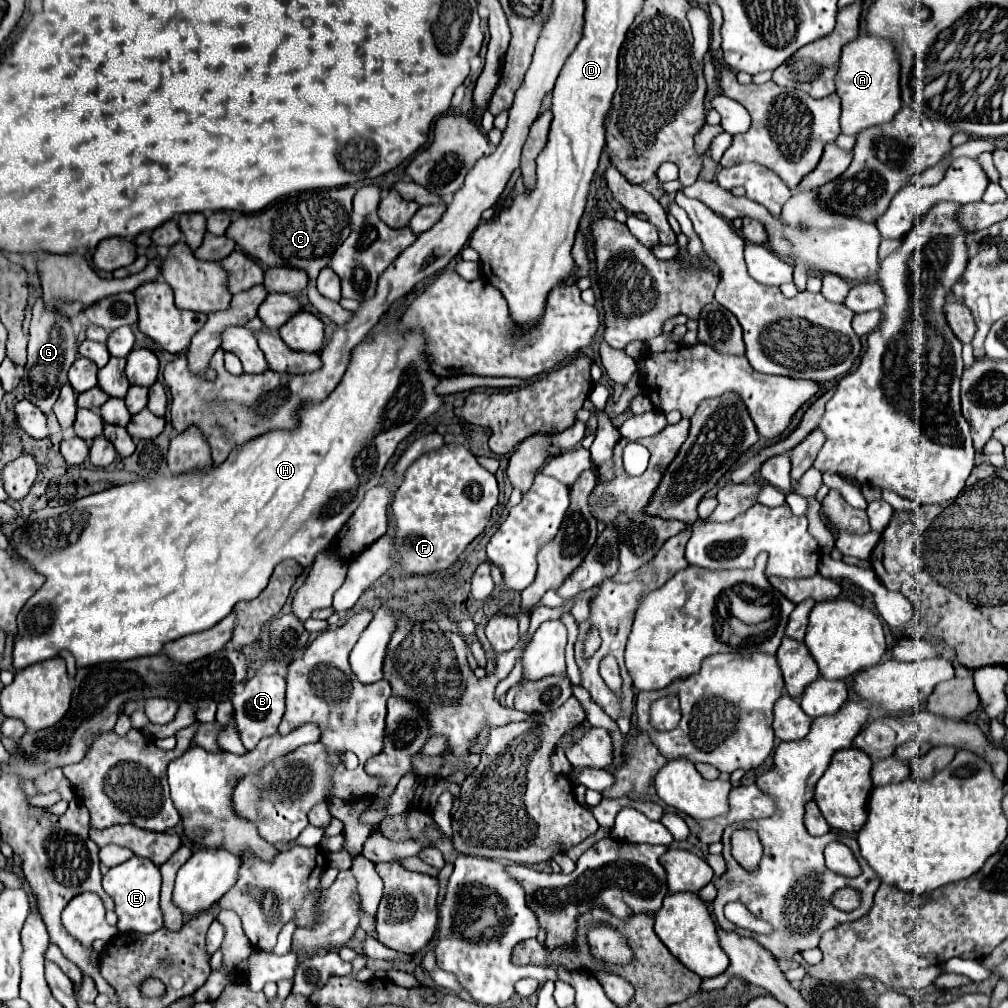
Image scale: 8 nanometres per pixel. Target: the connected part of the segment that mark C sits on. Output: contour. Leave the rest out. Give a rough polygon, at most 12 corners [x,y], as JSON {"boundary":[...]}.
{"boundary":[[354,186],[286,196],[228,226],[248,256],[310,280],[350,224]]}

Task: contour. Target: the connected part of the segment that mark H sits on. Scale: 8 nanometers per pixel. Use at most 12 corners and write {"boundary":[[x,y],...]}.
{"boundary":[[424,338],[352,352],[210,474],[10,534],[12,664],[160,654],[332,546],[440,408]]}

